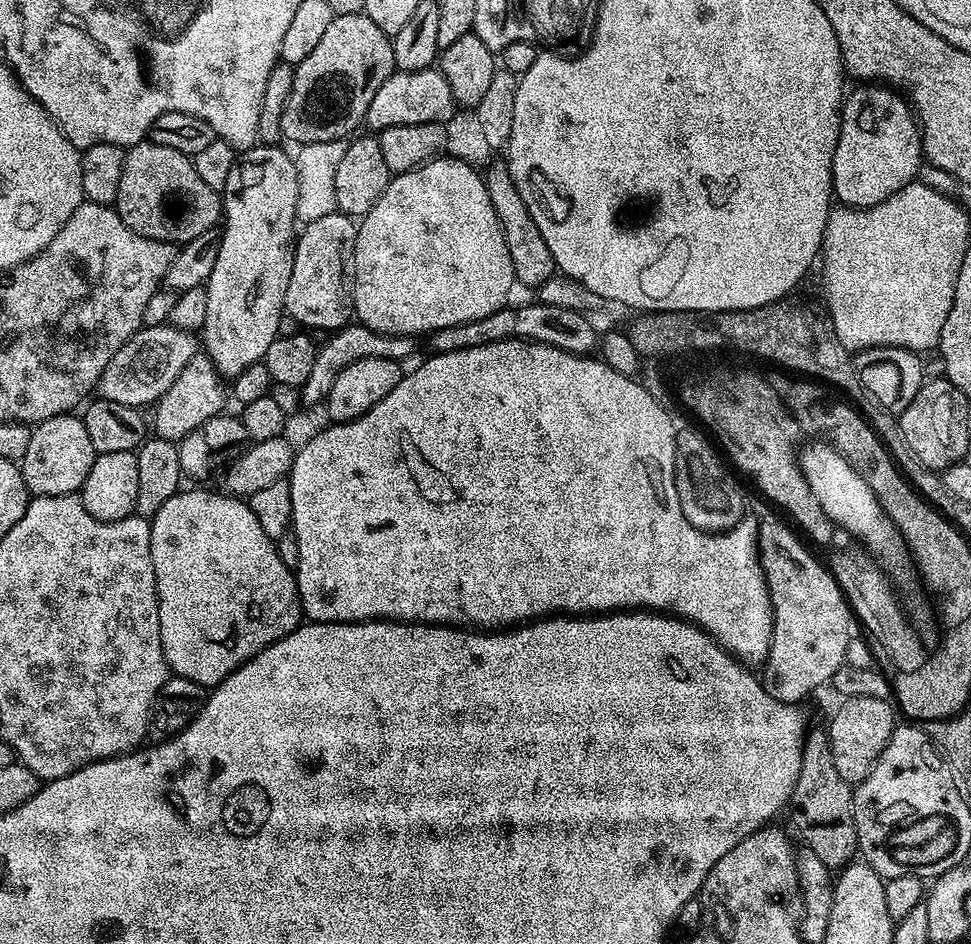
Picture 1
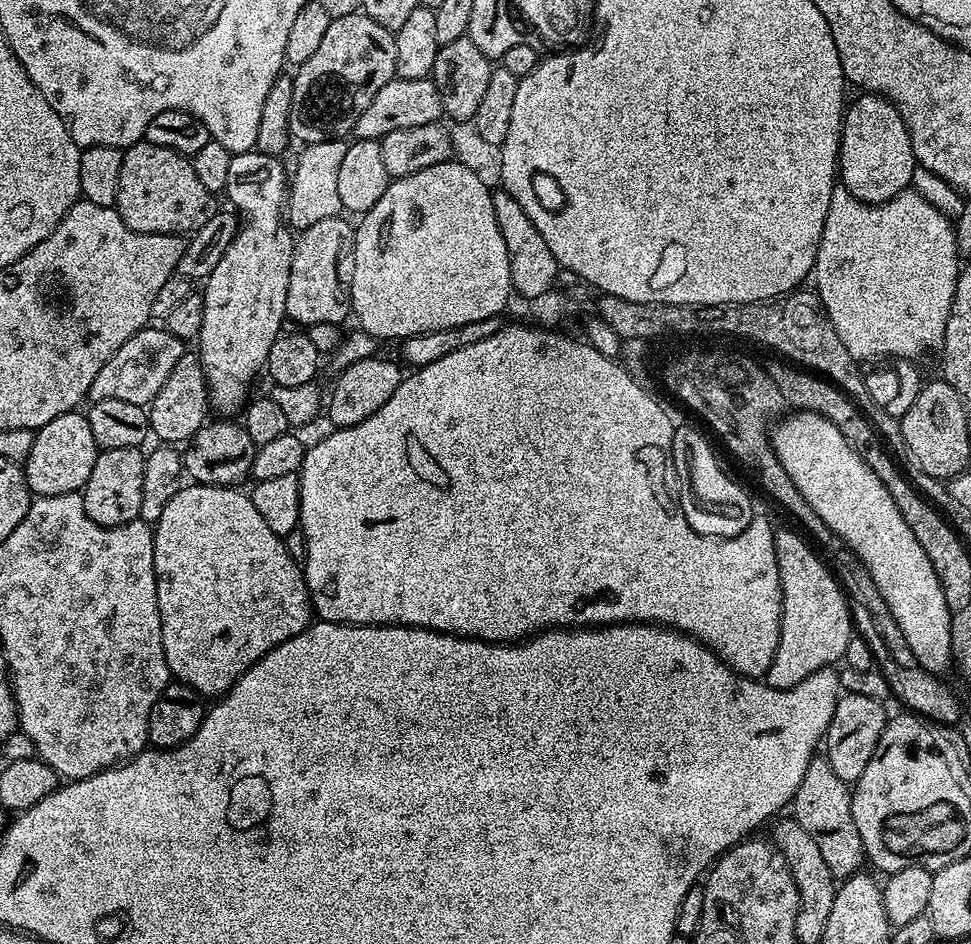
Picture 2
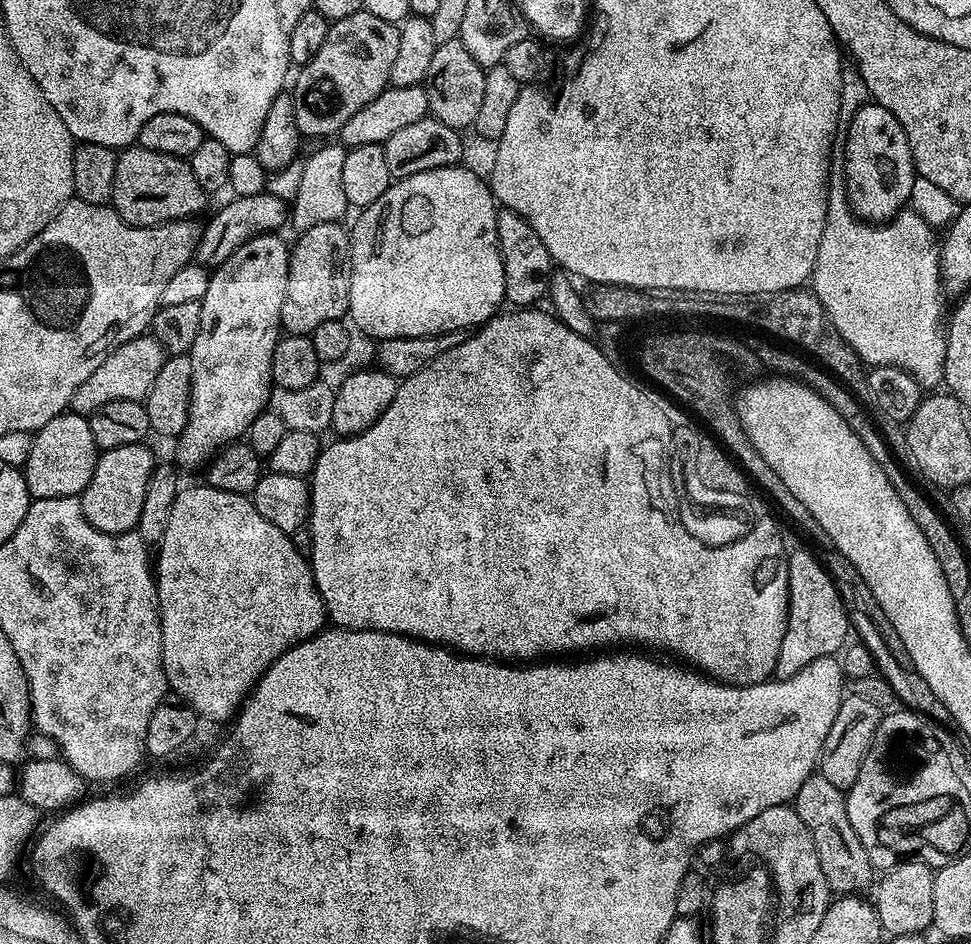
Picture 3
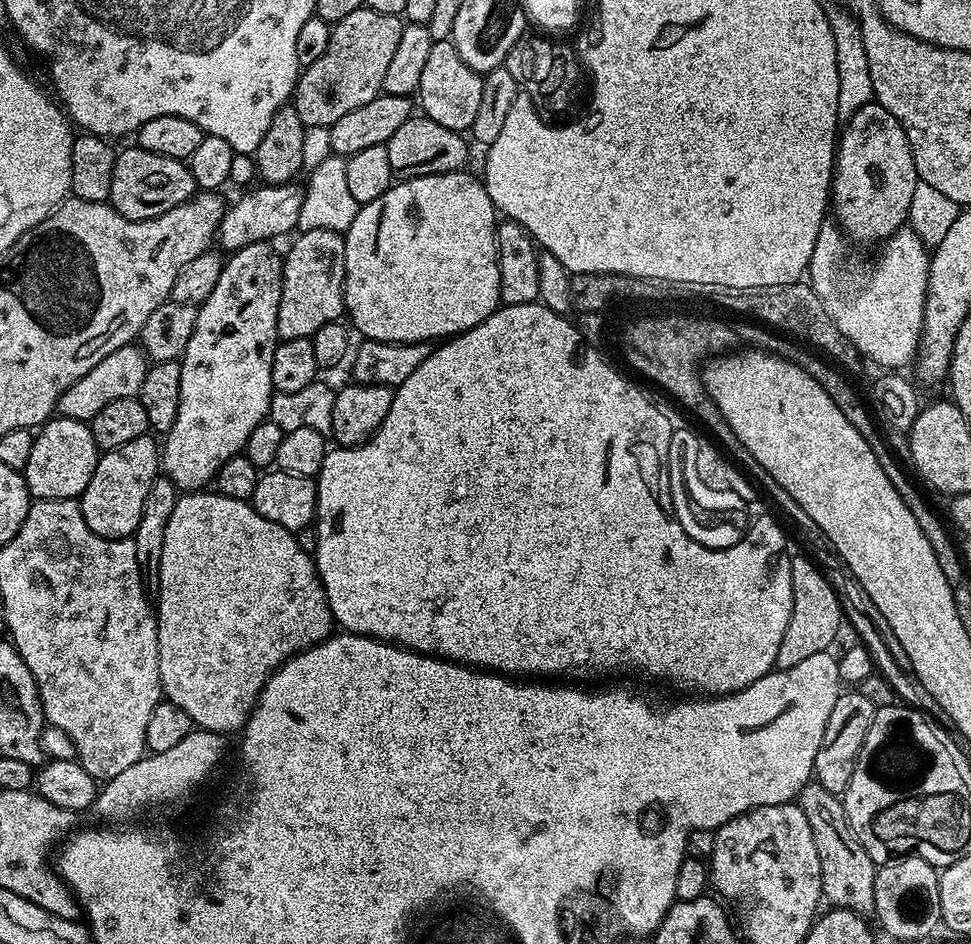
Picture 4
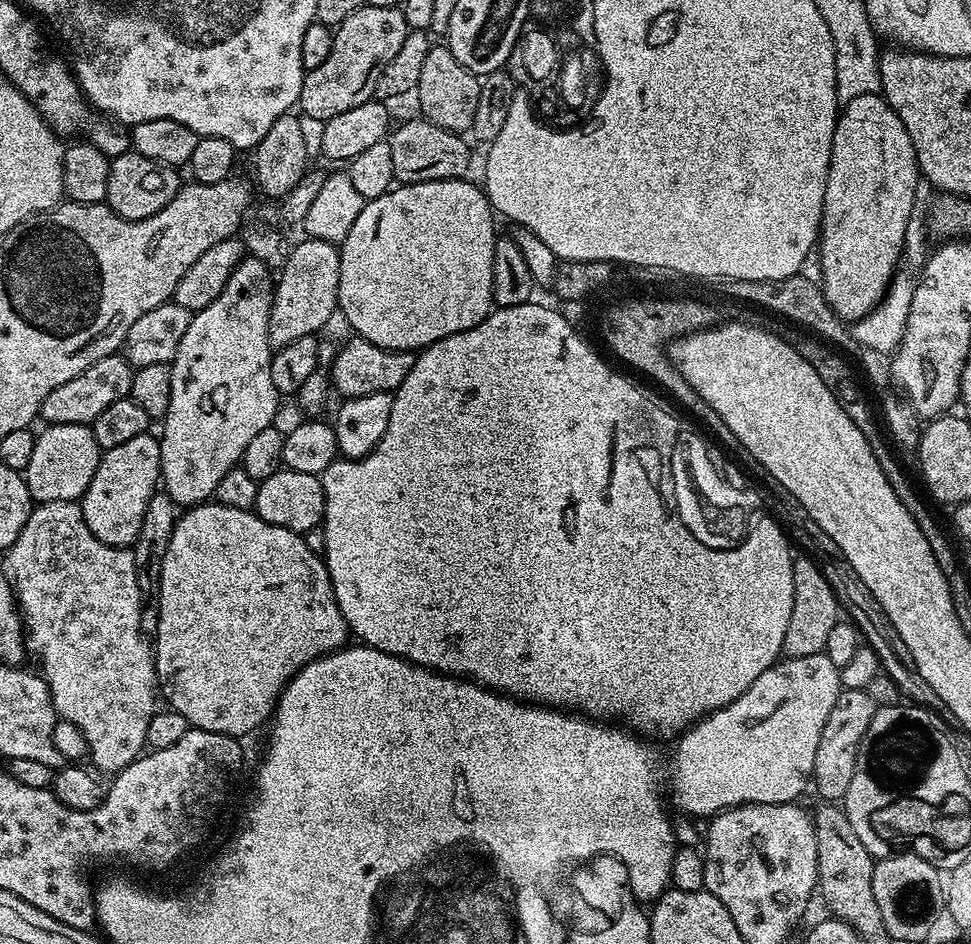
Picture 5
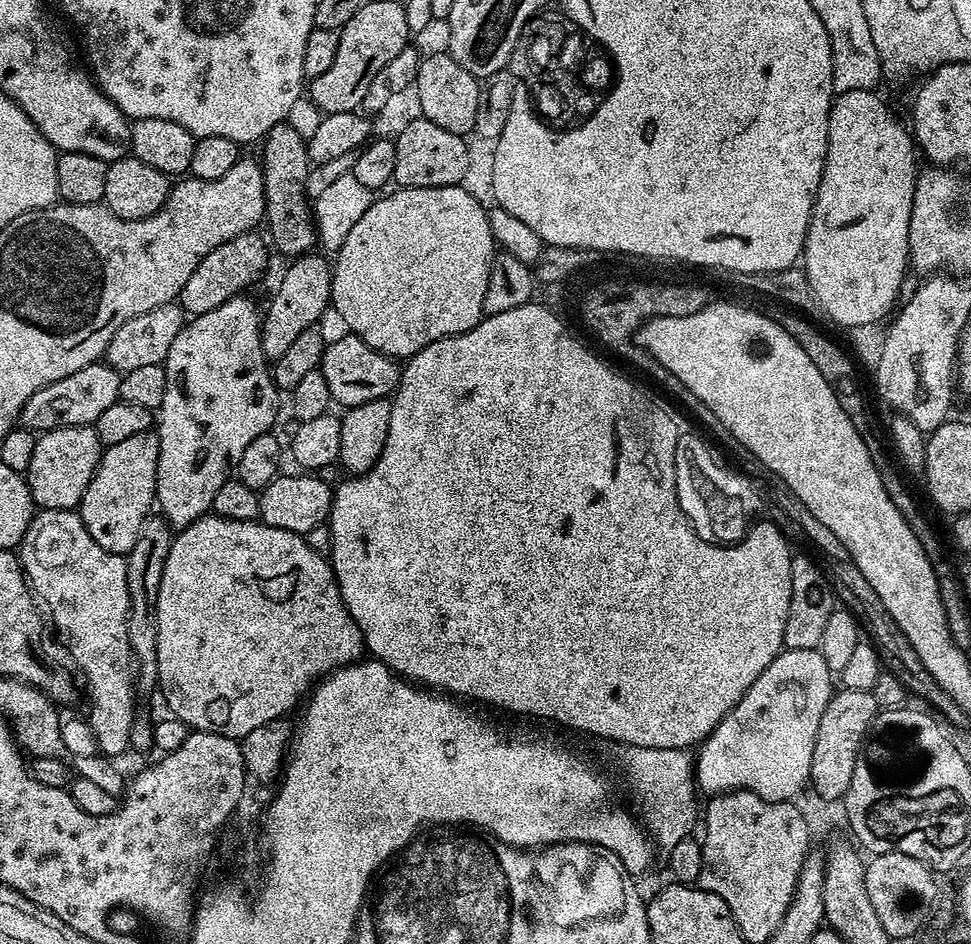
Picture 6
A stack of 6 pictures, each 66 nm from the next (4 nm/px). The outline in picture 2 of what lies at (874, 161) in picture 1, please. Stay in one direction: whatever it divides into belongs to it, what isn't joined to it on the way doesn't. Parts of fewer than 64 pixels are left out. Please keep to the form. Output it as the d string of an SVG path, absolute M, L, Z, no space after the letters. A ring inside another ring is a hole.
M860 94L856 101L847 105L844 126L840 134L840 158L838 176L842 186L863 204L885 204L909 187L912 175L918 172L916 155L910 142L910 134L902 114L889 100L875 94Z

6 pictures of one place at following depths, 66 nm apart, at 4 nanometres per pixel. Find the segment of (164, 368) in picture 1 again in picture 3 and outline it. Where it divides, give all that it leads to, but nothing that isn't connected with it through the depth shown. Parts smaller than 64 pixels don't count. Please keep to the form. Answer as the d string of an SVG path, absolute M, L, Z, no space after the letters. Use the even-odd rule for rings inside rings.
M155 335L136 336L130 342L114 349L110 358L106 358L106 362L102 362L102 366L98 366L98 370L94 370L94 374L90 374L90 378L86 378L82 386L78 386L70 405L71 411L77 414L91 414L106 406L106 402L143 401L150 386L154 386L154 378L158 378L158 370L162 370L165 359L164 348Z

